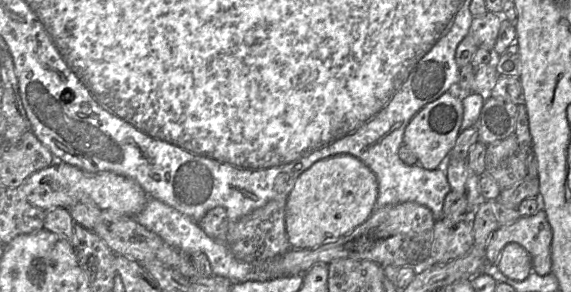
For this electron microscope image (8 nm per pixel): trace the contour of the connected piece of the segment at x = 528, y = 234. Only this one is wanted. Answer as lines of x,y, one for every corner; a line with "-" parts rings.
540,209
530,216
521,216
508,225
500,225
491,235
486,247
488,262
496,264
504,247
518,243
531,256
533,271
539,275
552,272
552,228
547,214

